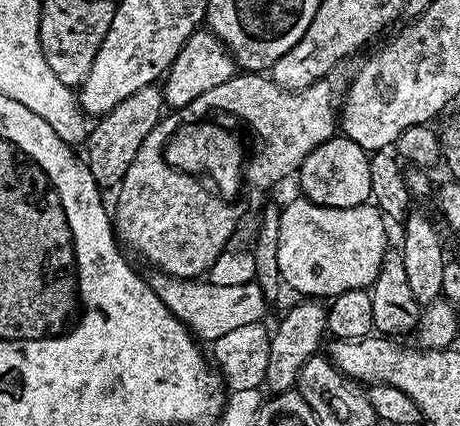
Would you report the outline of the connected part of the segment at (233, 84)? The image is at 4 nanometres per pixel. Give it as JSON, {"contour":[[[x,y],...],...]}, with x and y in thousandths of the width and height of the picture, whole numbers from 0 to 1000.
{"contour":[[[528,169],[498,183],[498,192],[480,192],[480,202],[463,202],[463,211],[446,211],[437,230],[420,230],[411,249],[393,256],[393,272],[400,284],[424,286],[448,275],[441,272],[448,263],[496,263],[498,270],[530,282],[546,298],[548,315],[565,329],[563,350],[554,357],[554,378],[548,385],[543,378],[541,385],[541,432],[548,432],[559,448],[572,451],[578,441],[611,430],[622,413],[639,415],[654,394],[661,371],[683,347],[730,317],[733,256],[739,244],[741,207],[737,216],[737,197],[728,183],[704,183],[659,207],[652,216],[617,216],[611,202],[596,197],[578,176]]]}

